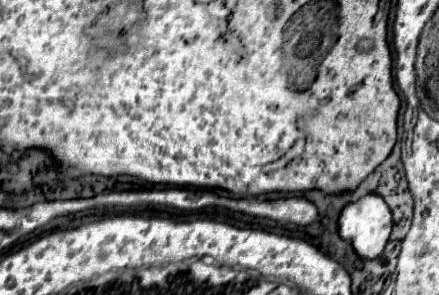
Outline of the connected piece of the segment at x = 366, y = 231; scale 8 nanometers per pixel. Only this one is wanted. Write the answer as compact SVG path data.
M366 194L346 206L340 214L340 236L352 244L364 260L384 256L384 246L392 230L392 214L386 202L376 194Z

